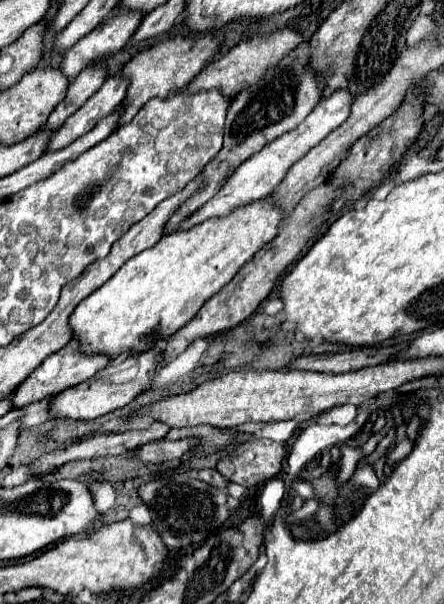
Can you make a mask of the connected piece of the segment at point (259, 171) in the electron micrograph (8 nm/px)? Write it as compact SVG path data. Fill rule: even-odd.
M333 92L333 96L319 100L319 104L309 112L309 116L295 130L291 130L291 132L283 134L281 138L269 142L261 152L257 152L255 156L245 160L241 164L241 168L237 168L235 174L227 180L227 184L201 210L197 210L189 220L185 220L179 226L179 230L187 230L195 224L201 224L211 216L227 216L233 208L237 208L241 204L253 202L261 196L269 196L277 188L277 184L281 184L281 180L285 178L287 168L291 168L305 152L309 152L309 148L319 144L329 132L333 132L333 128L341 126L349 118L353 100L355 100L355 96L351 92Z

